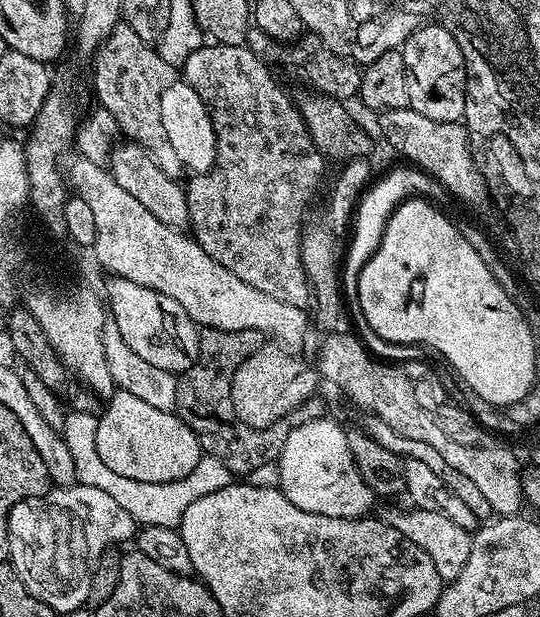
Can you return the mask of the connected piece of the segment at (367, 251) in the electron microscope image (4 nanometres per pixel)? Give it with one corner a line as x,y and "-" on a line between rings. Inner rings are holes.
401,164
395,170
390,170
382,179
371,181
366,187
362,198
358,201
358,209
355,210
352,219
352,229
349,231
350,243
345,243
344,257
340,262
340,285
347,307
354,308
358,304
358,277
364,268
364,264
374,255
376,248
382,243
382,237
386,231
388,220
392,212
401,202
407,202
410,198
425,198
427,200
438,200
434,198
443,197
444,191
440,183
426,173
419,170
413,164

